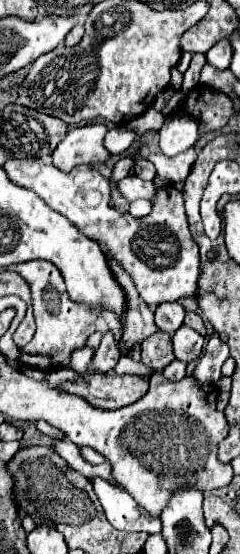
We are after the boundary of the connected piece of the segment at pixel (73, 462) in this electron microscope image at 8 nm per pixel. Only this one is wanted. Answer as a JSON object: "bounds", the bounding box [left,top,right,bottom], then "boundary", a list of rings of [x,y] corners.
{"bounds":[53,439,115,483],"boundary":[[[55,439],[55,441],[53,441],[53,449],[55,449],[57,453],[61,453],[61,457],[63,457],[75,471],[83,473],[87,479],[99,475],[99,477],[105,477],[107,481],[115,483],[115,481],[111,479],[111,469],[109,469],[107,463],[101,463],[101,465],[89,465],[89,463],[85,463],[85,461],[81,459],[79,447],[73,445],[69,439],[65,439],[65,441],[57,441],[57,439]]]}

